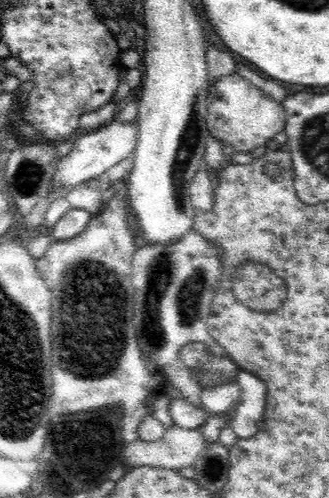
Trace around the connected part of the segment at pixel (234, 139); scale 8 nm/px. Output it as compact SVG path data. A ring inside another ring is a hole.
M231 73L218 78L209 91L207 127L211 137L215 137L221 145L233 146L237 153L251 153L260 146L265 147L285 129L284 105L240 74Z

